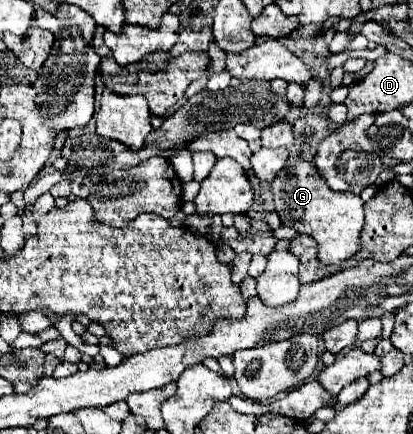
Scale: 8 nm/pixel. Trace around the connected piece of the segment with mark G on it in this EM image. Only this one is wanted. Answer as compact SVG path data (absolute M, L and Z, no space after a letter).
M299 159L295 165L285 167L273 179L271 187L273 187L273 195L275 195L275 211L279 213L281 223L295 227L299 233L311 235L319 243L319 259L325 265L339 263L359 251L359 233L363 227L363 201L361 201L361 197L355 193L333 193L333 189L329 189L325 185L325 179L317 173L317 169L313 169L313 161Z

